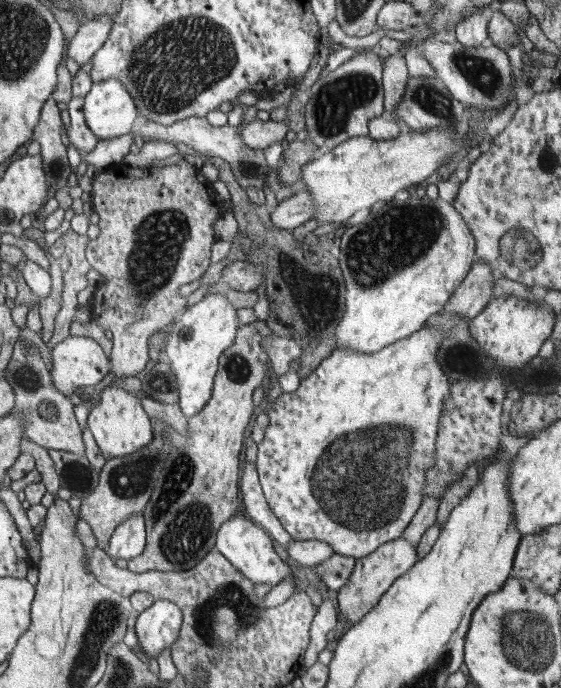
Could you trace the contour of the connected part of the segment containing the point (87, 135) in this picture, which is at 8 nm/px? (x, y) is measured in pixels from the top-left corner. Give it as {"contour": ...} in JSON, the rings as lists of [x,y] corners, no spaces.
{"contour":[[[72,97],[68,103],[68,112],[70,115],[70,127],[68,130],[68,138],[70,144],[74,144],[81,154],[89,153],[99,141],[92,130],[88,128],[86,120],[84,120],[84,98]]]}

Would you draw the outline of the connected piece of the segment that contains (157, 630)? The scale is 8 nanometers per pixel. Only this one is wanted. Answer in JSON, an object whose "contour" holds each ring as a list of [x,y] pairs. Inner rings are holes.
{"contour":[[[155,600],[136,618],[134,632],[138,646],[149,659],[157,658],[164,650],[173,645],[180,636],[184,624],[184,614],[177,603],[170,600]]]}

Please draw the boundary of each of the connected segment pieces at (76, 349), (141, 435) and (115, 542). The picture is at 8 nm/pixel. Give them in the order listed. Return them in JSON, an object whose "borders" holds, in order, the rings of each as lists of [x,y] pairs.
{"borders":[[[[68,335],[50,350],[52,355],[52,383],[66,397],[76,400],[73,393],[78,393],[81,386],[98,384],[104,376],[108,375],[108,356],[102,348],[90,337]]],[[[108,386],[101,395],[98,406],[91,409],[88,416],[88,428],[100,448],[104,458],[121,458],[137,453],[152,441],[150,418],[146,416],[138,397],[118,386]]],[[[134,513],[129,520],[122,521],[122,524],[117,526],[106,552],[113,560],[123,558],[128,562],[144,552],[146,541],[143,513]]]]}

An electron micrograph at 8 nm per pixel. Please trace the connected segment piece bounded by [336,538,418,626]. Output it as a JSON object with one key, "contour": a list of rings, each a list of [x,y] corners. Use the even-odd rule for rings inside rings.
{"contour":[[[398,538],[397,541],[386,542],[385,545],[378,548],[377,552],[355,559],[352,575],[348,577],[348,581],[342,585],[342,588],[337,590],[338,616],[348,620],[348,624],[351,626],[376,607],[393,582],[417,564],[416,547],[418,547],[417,544],[407,542],[404,538]]]}

